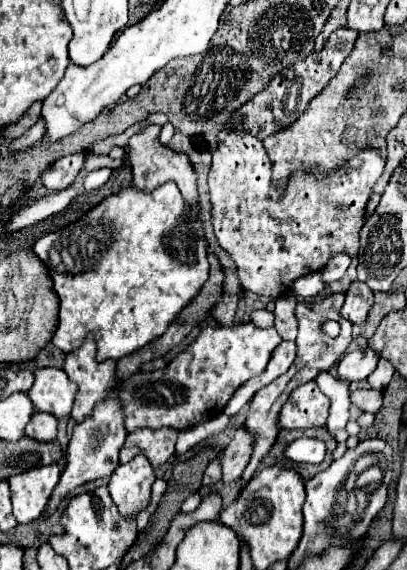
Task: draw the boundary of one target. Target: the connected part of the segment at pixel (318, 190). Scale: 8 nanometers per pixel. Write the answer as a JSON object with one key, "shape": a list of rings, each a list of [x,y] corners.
{"shape":[[[245,130],[227,132],[213,154],[209,170],[209,192],[213,202],[211,222],[219,244],[237,264],[237,276],[243,288],[257,296],[279,298],[291,290],[293,280],[323,270],[333,254],[347,252],[349,258],[355,258],[359,254],[359,232],[365,224],[365,206],[383,166],[385,160],[377,150],[365,150],[351,158],[347,166],[333,170],[327,178],[323,174],[313,176],[313,172],[297,172],[289,180],[289,188],[283,194],[277,194],[277,188],[271,186],[271,164],[261,140]]]}

